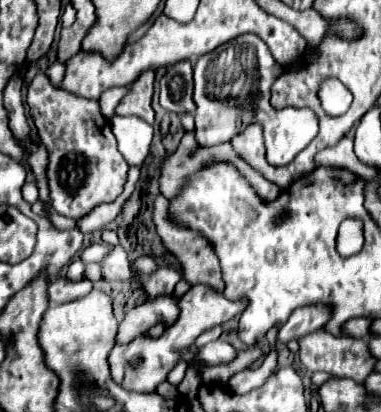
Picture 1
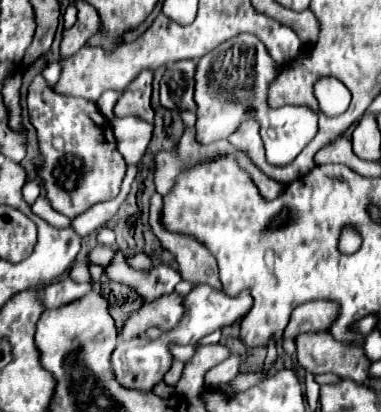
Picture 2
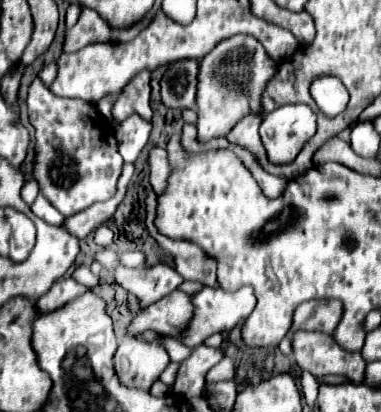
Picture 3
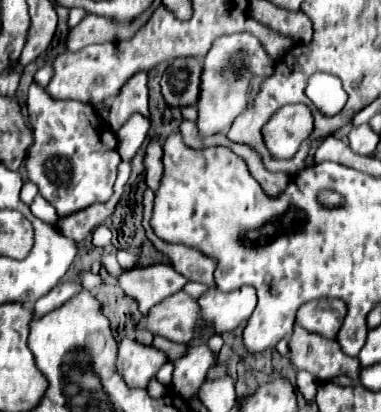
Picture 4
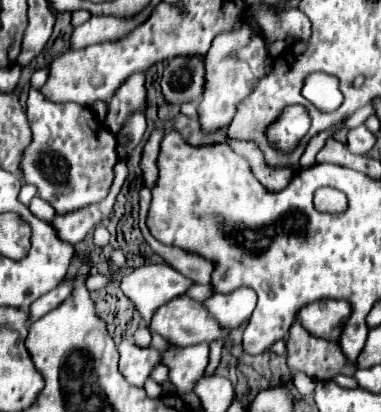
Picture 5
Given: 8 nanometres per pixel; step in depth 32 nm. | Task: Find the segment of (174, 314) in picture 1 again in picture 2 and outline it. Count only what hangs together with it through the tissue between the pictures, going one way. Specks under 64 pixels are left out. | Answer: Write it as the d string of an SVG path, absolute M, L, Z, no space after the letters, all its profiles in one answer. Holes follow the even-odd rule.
M172 292L168 296L162 296L160 300L154 300L152 304L144 304L142 308L138 308L124 324L122 336L134 338L146 332L148 328L160 328L162 332L174 330L182 322L184 314L186 314L184 296Z

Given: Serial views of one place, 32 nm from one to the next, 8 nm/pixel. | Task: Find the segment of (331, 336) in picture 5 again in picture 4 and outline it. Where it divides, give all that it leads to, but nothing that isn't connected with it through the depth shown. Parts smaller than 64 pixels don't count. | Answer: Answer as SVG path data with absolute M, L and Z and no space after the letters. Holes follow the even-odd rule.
M314 300L300 306L296 314L296 324L306 328L308 332L316 332L334 340L346 314L348 308L342 300Z

